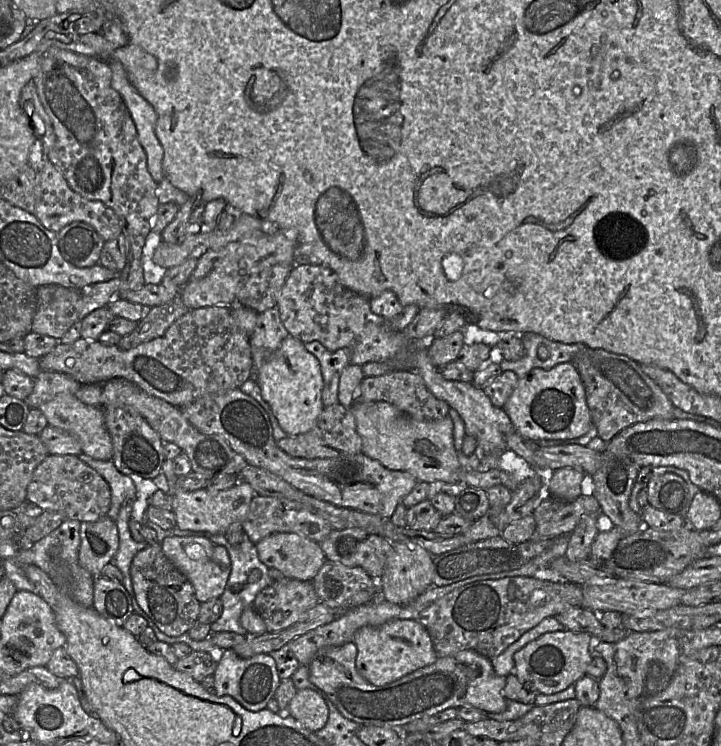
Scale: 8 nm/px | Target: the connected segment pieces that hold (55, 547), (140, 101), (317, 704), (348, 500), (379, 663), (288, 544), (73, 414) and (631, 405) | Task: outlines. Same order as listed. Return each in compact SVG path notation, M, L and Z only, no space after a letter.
M65 519L55 530L48 533L41 540L35 542L30 548L21 548L10 558L1 560L5 576L14 584L17 590L29 591L38 595L37 589L28 580L24 567L35 565L54 578L53 569L58 576L63 576L63 587L71 598L84 607L93 607L93 589L95 578L79 564L78 554L80 547L80 521Z
M109 60L112 71L111 85L122 97L135 124L141 146L147 156L147 168L153 180L159 184L164 179L162 160L164 150L155 134L157 113L151 104L136 90L128 79L123 64Z
M312 689L297 690L288 705L288 715L299 721L307 730L322 729L329 717L329 708L322 691Z
M240 388L203 395L194 402L179 409L195 429L203 434L219 436L235 452L242 455L248 464L265 469L302 492L339 507L359 510L389 519L402 499L419 482L411 473L390 470L362 452L326 459L305 459L288 455L277 446L266 411L254 398L244 394Z
M393 619L379 626L364 626L356 631L356 670L369 683L383 686L434 663L437 655L426 628L417 620Z
M274 533L263 538L255 546L260 561L269 569L280 571L286 578L312 581L326 562L320 544L296 533Z
M60 393L52 400L41 404L38 409L46 417L49 426L62 429L75 436L79 440L84 454L96 460L112 460L112 440L105 426L101 407L86 405L79 401L75 395Z
M587 347L571 363L576 367L583 382L597 436L604 442L610 442L618 433L637 423L654 419L675 419L672 402L633 359L604 349Z

